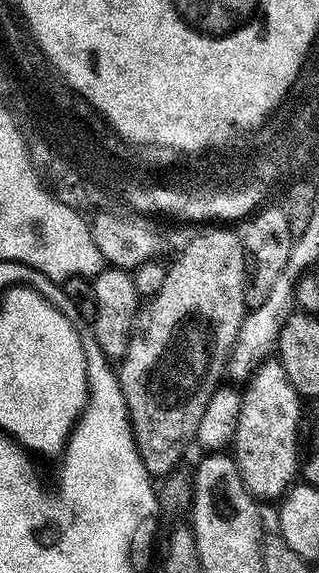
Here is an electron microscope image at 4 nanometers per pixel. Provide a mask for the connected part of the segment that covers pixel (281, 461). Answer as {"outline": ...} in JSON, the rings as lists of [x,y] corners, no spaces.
{"outline":[[[276,360],[260,362],[247,379],[246,385],[248,387],[242,390],[244,399],[234,443],[236,467],[253,498],[279,500],[288,493],[298,474],[296,433],[300,430],[302,399]]]}

